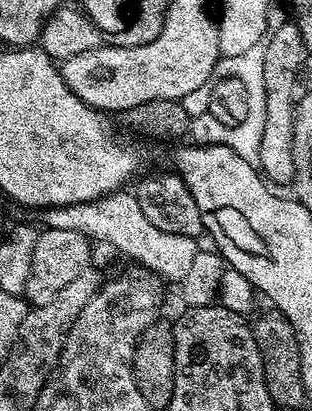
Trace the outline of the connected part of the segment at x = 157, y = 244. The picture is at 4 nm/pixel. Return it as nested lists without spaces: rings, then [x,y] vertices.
[[[119,190],[102,196],[98,200],[90,200],[86,204],[66,204],[63,208],[45,209],[44,222],[46,228],[60,230],[76,230],[91,241],[99,240],[134,260],[140,260],[145,269],[155,275],[171,280],[174,286],[181,285],[182,279],[192,271],[192,262],[200,251],[200,244],[195,237],[182,234],[168,234],[168,230],[160,230],[152,226],[152,221],[140,210],[137,195],[130,190]]]

